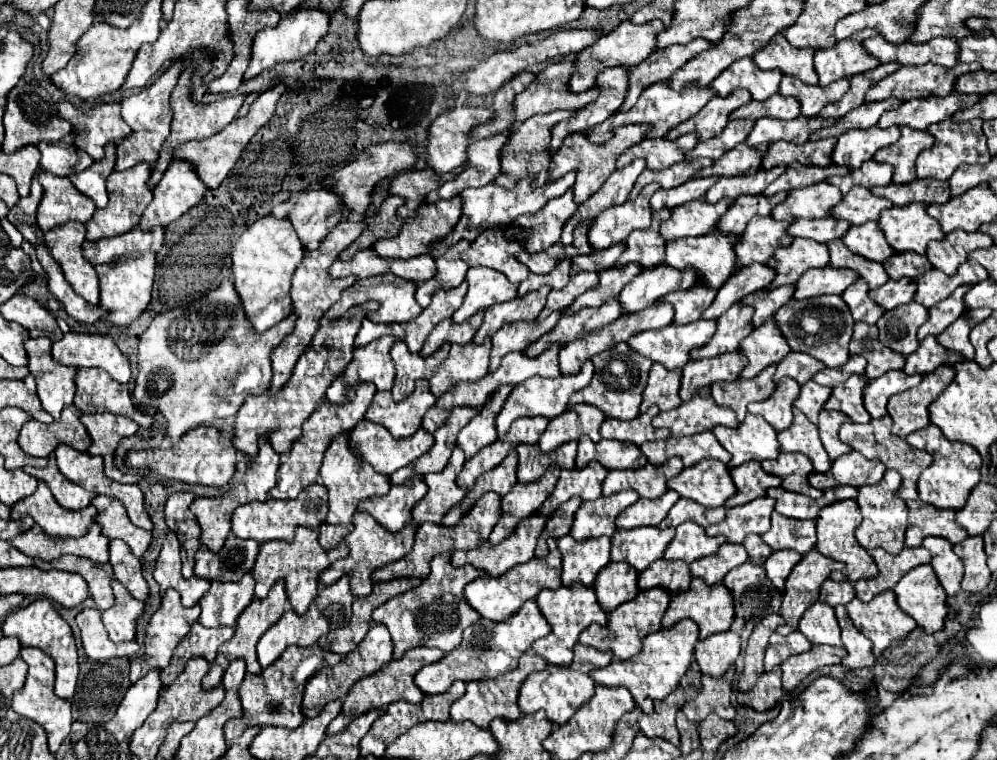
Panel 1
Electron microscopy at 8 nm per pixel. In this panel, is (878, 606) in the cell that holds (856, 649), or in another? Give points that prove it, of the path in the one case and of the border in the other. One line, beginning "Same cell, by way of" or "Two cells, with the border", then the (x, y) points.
Two cells, with the border (846, 606), (847, 615), (849, 616), (849, 619), (851, 619), (852, 624), (868, 640), (872, 641), (873, 651), (877, 657)

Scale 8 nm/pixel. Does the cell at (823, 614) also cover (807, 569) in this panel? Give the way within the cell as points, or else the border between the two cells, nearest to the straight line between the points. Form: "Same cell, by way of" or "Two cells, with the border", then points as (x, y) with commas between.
Two cells, with the border (798, 630), (799, 621), (801, 620), (803, 613), (805, 613), (805, 611), (809, 607), (811, 607), (811, 605), (814, 605), (819, 600)

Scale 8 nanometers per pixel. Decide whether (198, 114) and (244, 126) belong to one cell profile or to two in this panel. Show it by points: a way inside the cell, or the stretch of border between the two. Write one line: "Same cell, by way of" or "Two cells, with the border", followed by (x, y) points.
Two cells, with the border (174, 160), (173, 153), (176, 148), (179, 148), (179, 145), (187, 141), (210, 137), (224, 129), (237, 117)

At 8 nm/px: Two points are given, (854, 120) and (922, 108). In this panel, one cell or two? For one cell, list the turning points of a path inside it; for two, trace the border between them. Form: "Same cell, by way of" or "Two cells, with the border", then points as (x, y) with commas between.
Two cells, with the border (878, 124), (879, 119), (883, 116), (883, 113), (886, 113), (887, 111), (892, 111), (893, 109), (898, 109), (901, 105), (903, 105), (904, 101)

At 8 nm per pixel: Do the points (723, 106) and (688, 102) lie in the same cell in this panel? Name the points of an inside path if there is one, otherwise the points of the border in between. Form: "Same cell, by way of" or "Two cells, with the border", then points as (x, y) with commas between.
Two cells, with the border (666, 138), (673, 129), (678, 128), (680, 124), (687, 122), (691, 117), (697, 115), (709, 101), (718, 96)

